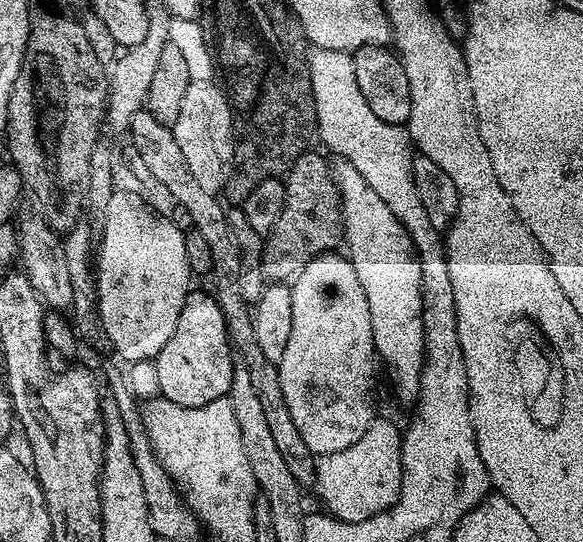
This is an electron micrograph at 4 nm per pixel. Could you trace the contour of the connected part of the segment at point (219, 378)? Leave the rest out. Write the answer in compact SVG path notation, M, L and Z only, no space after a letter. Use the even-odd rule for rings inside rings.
M199 287L192 288L181 307L181 315L177 315L177 327L173 327L173 335L169 335L169 343L161 347L161 351L153 360L157 367L159 393L167 401L177 403L181 407L205 407L205 403L213 403L213 399L221 399L230 394L231 384L235 378L237 357L233 352L231 337L227 334L227 320L214 292L202 293Z

